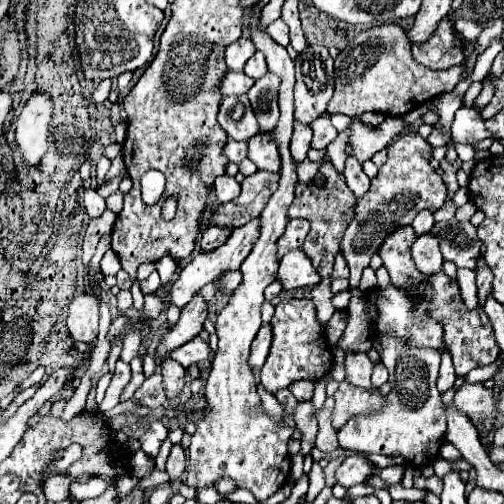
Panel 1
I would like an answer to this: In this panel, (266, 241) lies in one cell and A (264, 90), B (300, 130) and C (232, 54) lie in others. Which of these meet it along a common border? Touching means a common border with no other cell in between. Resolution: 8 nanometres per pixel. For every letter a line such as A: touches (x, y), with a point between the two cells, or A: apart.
A: touches (277, 97)
B: touches (290, 143)
C: touches (253, 42)

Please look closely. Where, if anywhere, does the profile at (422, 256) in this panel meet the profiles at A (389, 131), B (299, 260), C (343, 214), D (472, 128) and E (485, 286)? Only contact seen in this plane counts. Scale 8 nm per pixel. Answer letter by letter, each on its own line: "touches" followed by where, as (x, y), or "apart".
A: apart
B: apart
C: apart
D: apart
E: apart

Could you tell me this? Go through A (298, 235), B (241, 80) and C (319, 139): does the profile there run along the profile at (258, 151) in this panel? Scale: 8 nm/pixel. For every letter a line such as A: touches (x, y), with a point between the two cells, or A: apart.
A: apart
B: apart
C: apart

